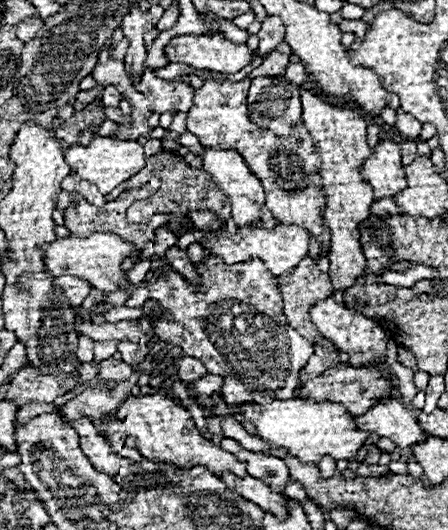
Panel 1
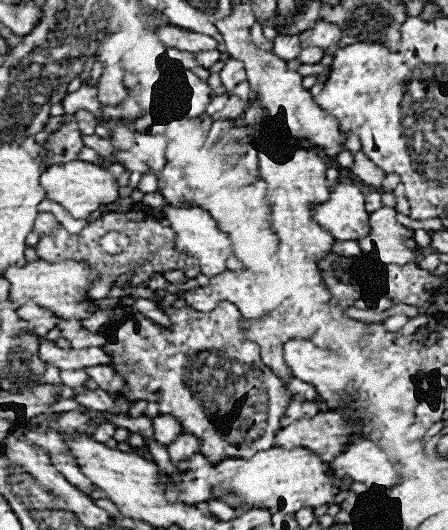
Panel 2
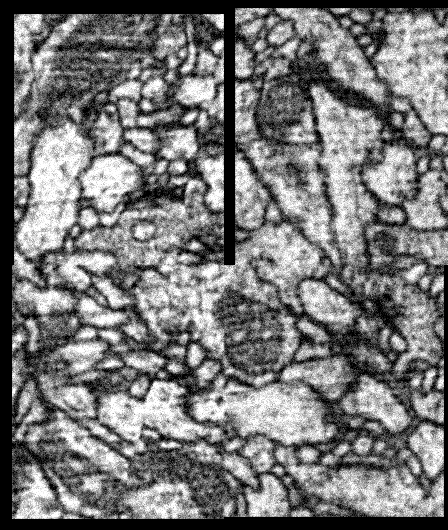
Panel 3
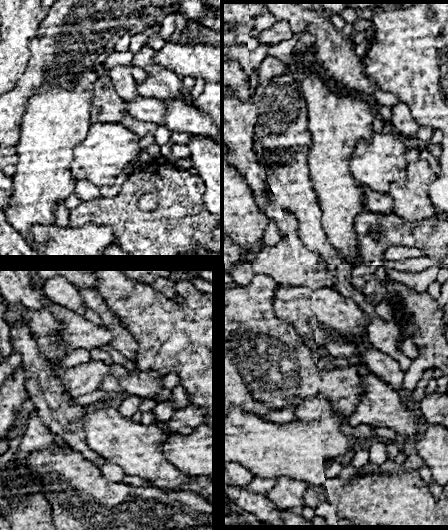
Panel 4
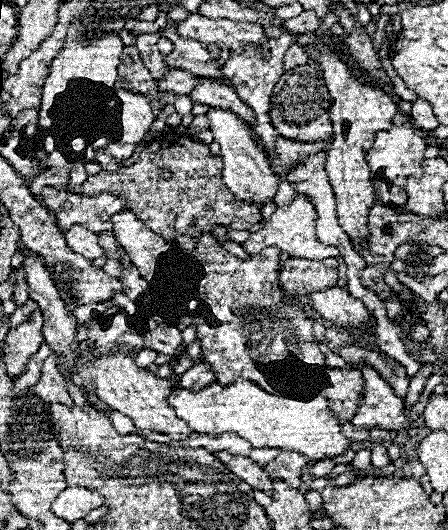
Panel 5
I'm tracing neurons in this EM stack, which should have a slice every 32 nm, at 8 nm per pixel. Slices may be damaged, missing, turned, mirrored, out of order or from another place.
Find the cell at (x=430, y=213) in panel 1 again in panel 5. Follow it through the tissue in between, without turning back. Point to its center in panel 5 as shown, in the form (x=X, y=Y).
(x=426, y=197)

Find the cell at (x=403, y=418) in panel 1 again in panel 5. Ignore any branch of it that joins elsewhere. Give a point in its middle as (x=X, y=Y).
(x=380, y=409)

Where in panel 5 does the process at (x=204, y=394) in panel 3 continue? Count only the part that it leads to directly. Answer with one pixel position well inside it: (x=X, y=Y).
(x=282, y=422)

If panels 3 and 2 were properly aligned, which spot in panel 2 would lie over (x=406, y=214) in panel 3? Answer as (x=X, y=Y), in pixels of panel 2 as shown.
(x=359, y=246)

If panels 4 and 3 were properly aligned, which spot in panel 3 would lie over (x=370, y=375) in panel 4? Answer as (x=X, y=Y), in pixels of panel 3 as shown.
(x=355, y=365)

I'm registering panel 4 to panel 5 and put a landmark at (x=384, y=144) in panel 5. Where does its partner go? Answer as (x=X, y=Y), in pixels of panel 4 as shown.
(x=365, y=148)

